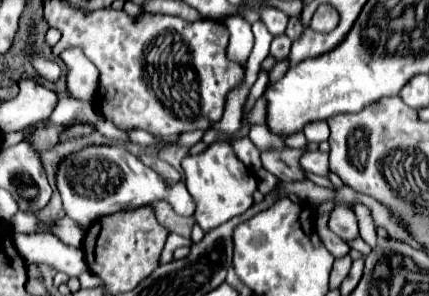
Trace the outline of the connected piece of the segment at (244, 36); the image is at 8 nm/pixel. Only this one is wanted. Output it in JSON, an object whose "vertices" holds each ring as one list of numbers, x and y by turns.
{"vertices":[[227,17,227,29,231,33,229,47,227,47,227,57,241,67,247,65,247,59,251,55,253,47,253,33,251,33,251,23,247,23,243,17]]}

